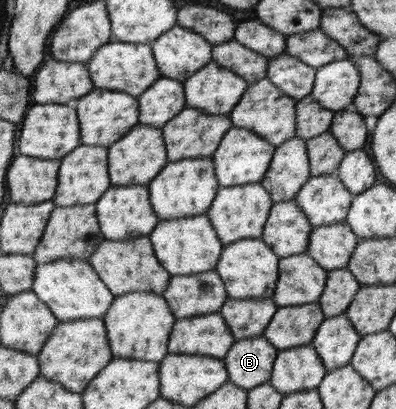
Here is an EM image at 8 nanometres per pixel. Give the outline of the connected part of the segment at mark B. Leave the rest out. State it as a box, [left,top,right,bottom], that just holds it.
[224,335,279,390]

